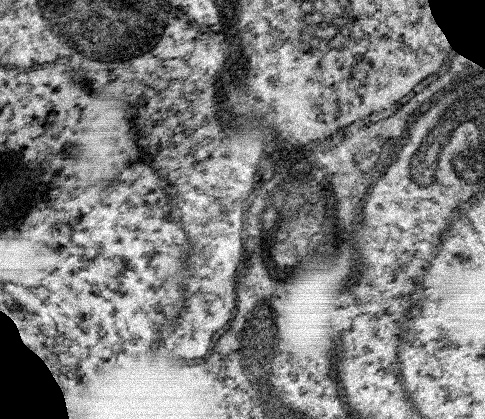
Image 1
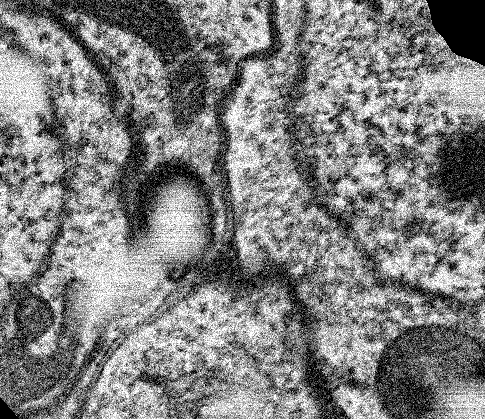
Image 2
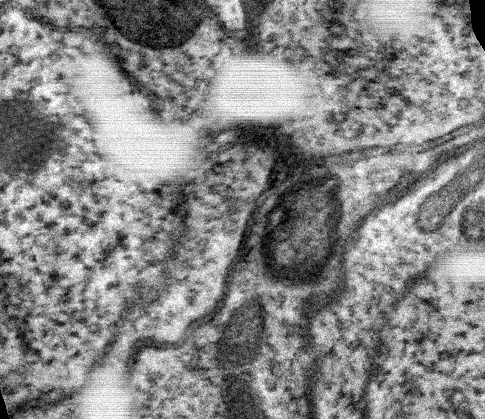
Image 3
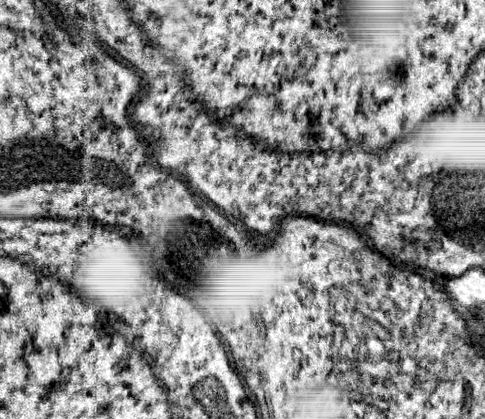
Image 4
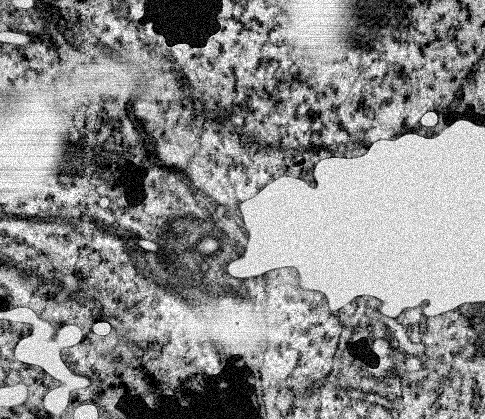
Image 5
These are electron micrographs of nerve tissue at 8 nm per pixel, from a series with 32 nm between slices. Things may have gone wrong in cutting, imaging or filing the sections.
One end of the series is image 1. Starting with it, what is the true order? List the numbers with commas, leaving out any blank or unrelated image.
1, 3, 2, 5, 4

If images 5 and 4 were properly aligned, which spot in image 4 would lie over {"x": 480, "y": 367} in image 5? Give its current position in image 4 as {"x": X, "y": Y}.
{"x": 471, "y": 367}

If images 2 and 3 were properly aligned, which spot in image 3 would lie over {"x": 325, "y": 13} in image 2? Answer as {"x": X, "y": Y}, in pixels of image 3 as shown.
{"x": 72, "y": 356}

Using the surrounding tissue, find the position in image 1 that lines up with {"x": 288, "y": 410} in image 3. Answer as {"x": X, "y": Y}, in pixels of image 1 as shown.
{"x": 314, "y": 396}

